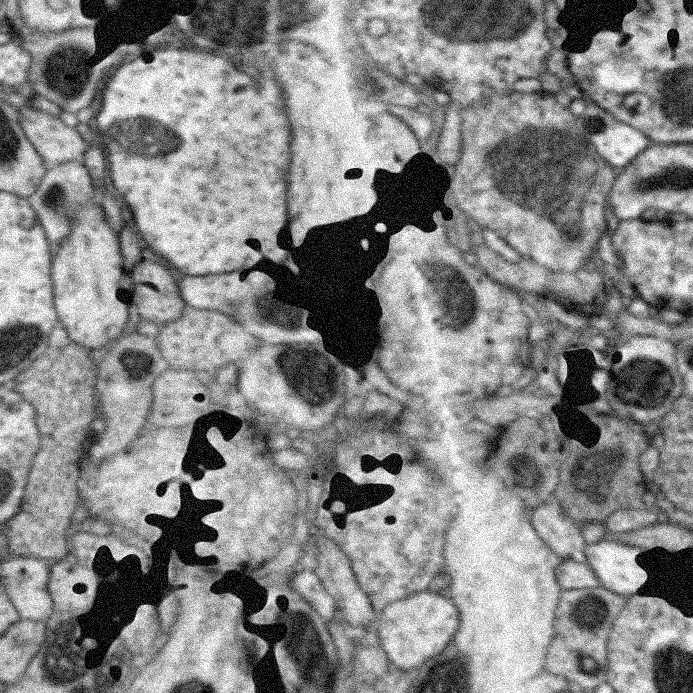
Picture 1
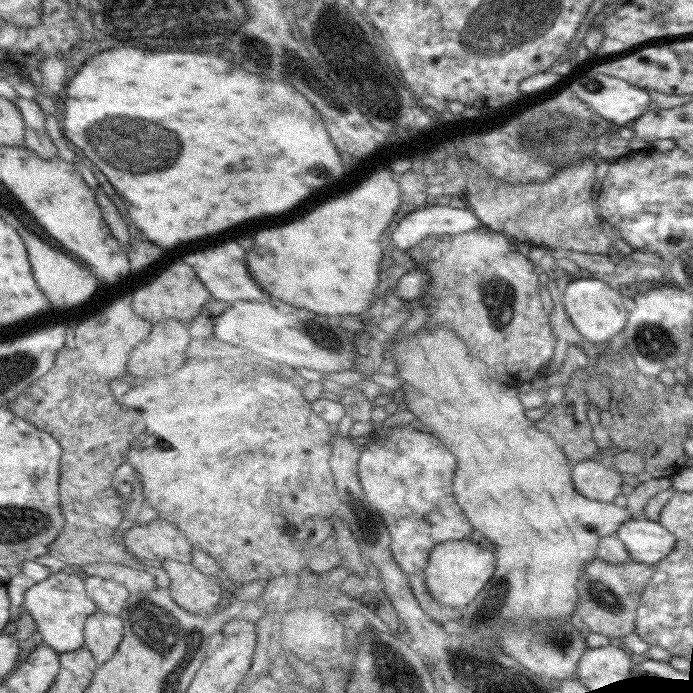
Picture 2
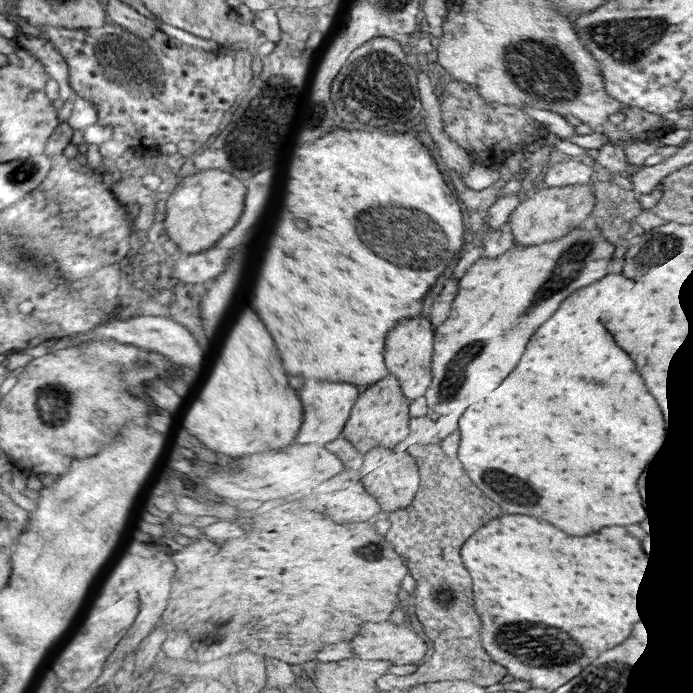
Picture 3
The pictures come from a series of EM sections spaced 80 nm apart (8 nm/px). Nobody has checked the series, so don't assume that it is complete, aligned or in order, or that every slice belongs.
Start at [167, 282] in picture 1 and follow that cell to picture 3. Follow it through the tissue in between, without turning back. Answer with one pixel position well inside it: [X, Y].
[409, 354]

